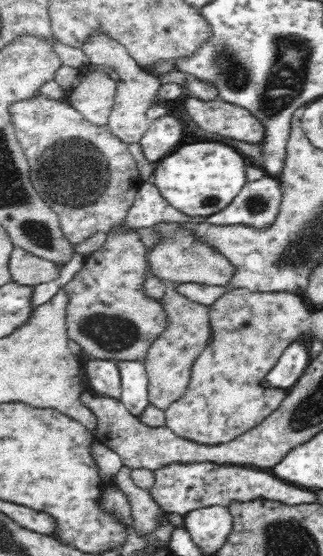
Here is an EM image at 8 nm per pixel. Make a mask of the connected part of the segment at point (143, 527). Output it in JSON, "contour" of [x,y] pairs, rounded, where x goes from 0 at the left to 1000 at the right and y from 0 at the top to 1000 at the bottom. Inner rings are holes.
{"contour":[[[378,842],[353,867],[396,888],[402,910],[409,910],[409,928],[415,928],[415,942],[427,950],[427,957],[446,964],[458,957],[471,957],[489,942],[489,928],[514,928],[514,921],[471,899],[464,885],[421,874],[415,863],[402,860],[402,842]]]}

